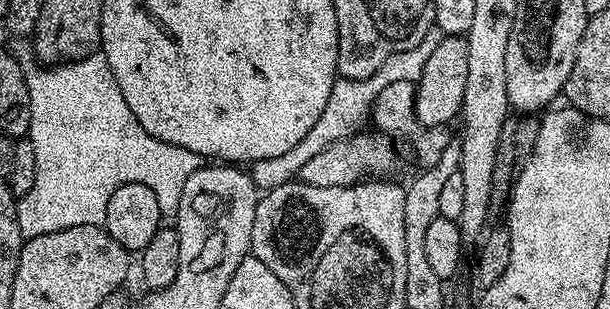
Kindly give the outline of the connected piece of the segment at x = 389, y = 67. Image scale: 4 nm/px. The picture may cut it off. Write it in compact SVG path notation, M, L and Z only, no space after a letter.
M433 27L430 31L426 31L426 35L422 39L422 43L418 43L418 47L410 47L410 51L402 51L398 55L386 59L386 63L382 63L382 67L378 67L378 71L374 71L374 75L361 81L337 76L334 87L330 91L330 99L326 99L326 107L322 111L322 115L318 115L314 127L310 127L308 134L283 155L274 155L274 159L262 159L251 166L252 182L256 184L257 190L267 191L297 178L302 167L306 167L306 163L309 159L314 159L314 155L326 151L326 147L330 147L330 143L338 143L353 136L363 126L360 124L369 120L372 104L378 99L382 87L390 87L390 83L399 81L415 83L420 80L422 67L426 67L426 59L430 59L434 47L438 47L438 43L444 36L440 29Z

